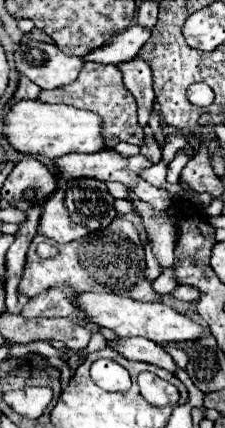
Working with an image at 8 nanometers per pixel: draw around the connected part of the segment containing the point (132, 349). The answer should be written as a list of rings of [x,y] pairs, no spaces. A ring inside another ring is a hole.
[[[132,337],[132,339],[120,339],[116,345],[112,345],[120,355],[124,355],[126,359],[132,359],[132,361],[146,361],[146,363],[152,363],[152,365],[158,365],[170,373],[176,373],[178,371],[178,365],[174,363],[174,359],[170,357],[170,353],[150,341],[150,339],[142,339],[142,337]]]

